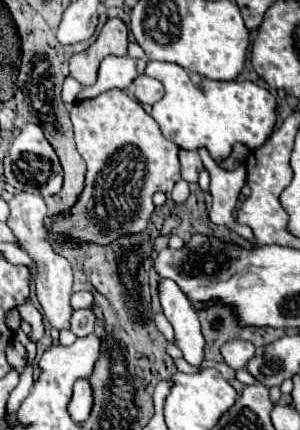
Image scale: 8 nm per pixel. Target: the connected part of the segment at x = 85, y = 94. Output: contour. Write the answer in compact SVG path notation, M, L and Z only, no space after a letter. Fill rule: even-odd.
M109 55L101 61L99 77L97 77L95 85L83 87L79 101L97 97L99 93L109 91L109 89L127 89L131 85L131 81L143 73L143 69L145 69L145 61L141 61L141 59L131 59L129 55L123 55L123 57Z

